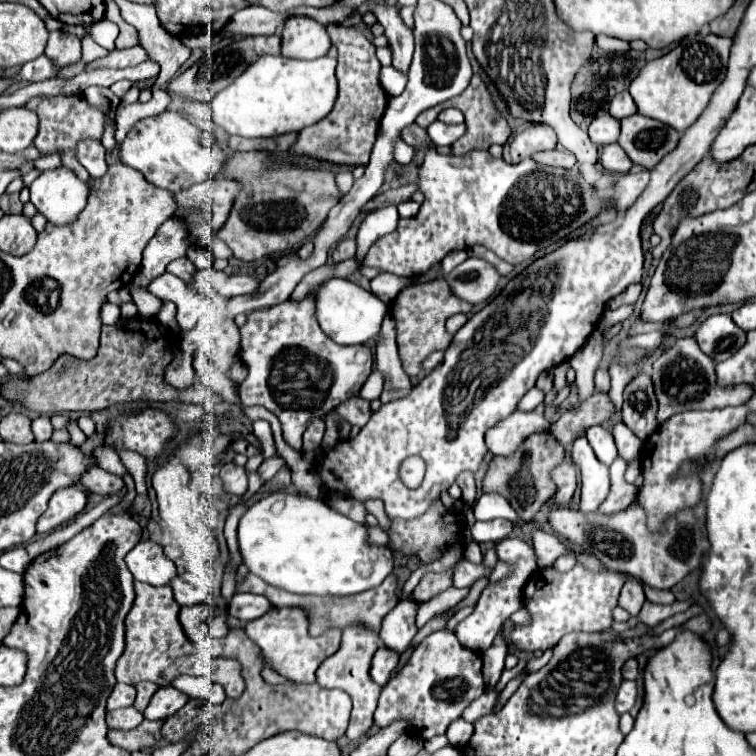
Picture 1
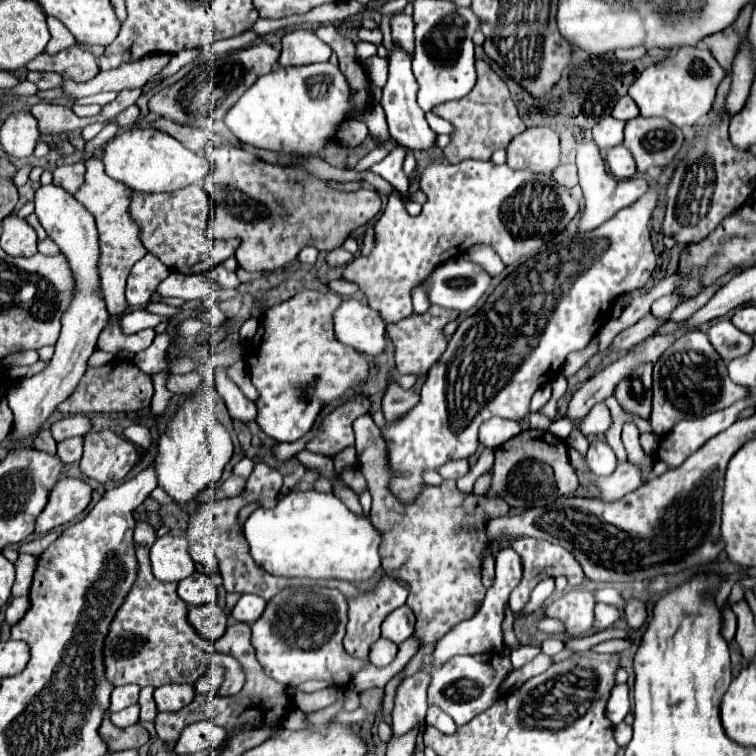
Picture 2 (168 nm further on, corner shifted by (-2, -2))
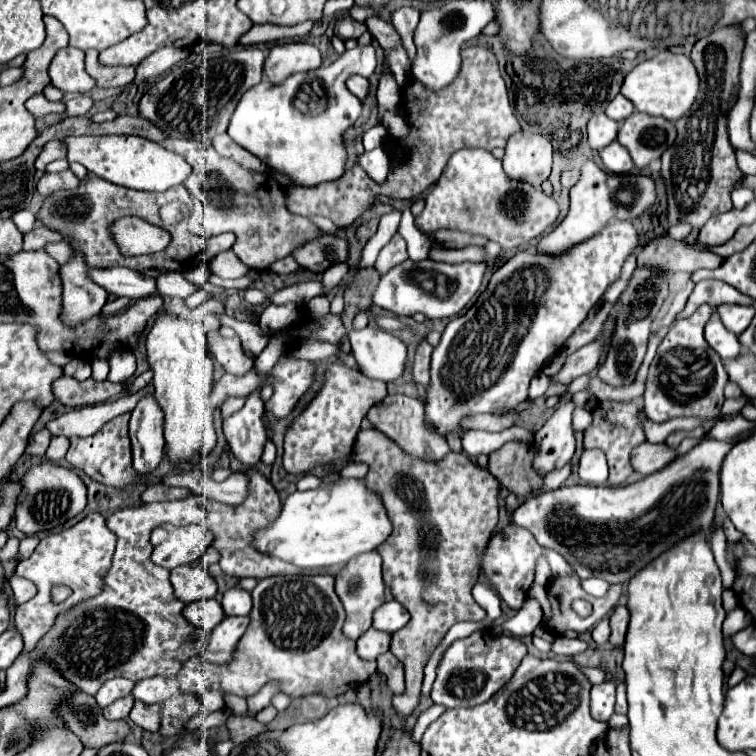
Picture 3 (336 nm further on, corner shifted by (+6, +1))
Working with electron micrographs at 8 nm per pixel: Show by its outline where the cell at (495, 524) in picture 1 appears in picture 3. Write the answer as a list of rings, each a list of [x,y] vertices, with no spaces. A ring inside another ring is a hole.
[[[739,436],[725,440],[705,438],[691,452],[677,456],[673,462],[669,462],[663,470],[627,486],[609,488],[609,486],[577,484],[569,488],[563,486],[559,490],[551,490],[537,498],[529,498],[513,512],[513,524],[527,528],[537,538],[539,544],[559,552],[571,564],[571,568],[575,568],[575,574],[581,580],[597,576],[611,584],[627,582],[639,570],[643,570],[647,564],[659,558],[663,552],[671,550],[681,540],[701,530],[711,530],[715,520],[715,506],[719,500],[717,484],[719,484],[721,460],[735,442],[739,442]]]

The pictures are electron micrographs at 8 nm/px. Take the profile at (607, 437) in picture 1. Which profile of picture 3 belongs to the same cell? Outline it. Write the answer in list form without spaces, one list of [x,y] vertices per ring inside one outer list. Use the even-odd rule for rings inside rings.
[[[583,450],[581,460],[579,460],[579,478],[585,484],[595,484],[601,486],[607,482],[607,460],[603,456],[603,452],[599,450]]]

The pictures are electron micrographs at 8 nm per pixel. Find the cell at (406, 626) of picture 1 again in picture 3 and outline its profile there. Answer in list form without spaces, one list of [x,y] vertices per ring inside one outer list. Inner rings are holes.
[[[389,600],[387,604],[381,604],[379,610],[375,610],[375,620],[373,620],[373,626],[377,630],[383,630],[383,632],[397,632],[401,630],[407,622],[411,620],[409,612],[395,600]]]

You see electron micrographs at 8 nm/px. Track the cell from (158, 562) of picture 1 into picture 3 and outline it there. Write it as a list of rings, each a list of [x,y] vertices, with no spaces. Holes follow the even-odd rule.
[[[185,526],[185,528],[173,528],[169,538],[153,548],[151,560],[153,564],[173,570],[183,564],[191,564],[201,558],[205,548],[211,544],[213,536],[207,530],[207,526]]]

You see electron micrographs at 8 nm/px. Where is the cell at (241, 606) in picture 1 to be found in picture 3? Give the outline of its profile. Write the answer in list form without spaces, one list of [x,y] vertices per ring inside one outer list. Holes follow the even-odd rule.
[[[231,588],[223,594],[223,610],[227,616],[249,616],[251,612],[251,594],[241,588]]]

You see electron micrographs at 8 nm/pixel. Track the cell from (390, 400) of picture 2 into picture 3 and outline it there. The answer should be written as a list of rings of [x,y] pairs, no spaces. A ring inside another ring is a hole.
[[[399,394],[399,396],[391,396],[387,402],[389,404],[373,406],[369,410],[367,418],[377,430],[381,430],[395,444],[399,444],[399,448],[403,452],[409,452],[411,456],[415,456],[415,458],[419,458],[423,462],[439,462],[451,452],[445,438],[435,436],[435,432],[427,432],[427,428],[423,428],[423,402],[421,400]]]

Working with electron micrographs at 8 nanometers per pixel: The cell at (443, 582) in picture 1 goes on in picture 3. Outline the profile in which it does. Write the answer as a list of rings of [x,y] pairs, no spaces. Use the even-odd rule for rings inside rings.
[[[369,428],[359,430],[353,452],[349,462],[367,464],[369,472],[365,476],[365,484],[371,492],[381,496],[381,502],[387,510],[387,516],[393,524],[391,536],[377,548],[379,556],[383,558],[383,580],[391,588],[393,598],[403,604],[411,620],[391,638],[391,652],[403,662],[405,666],[405,694],[393,696],[393,708],[397,716],[407,720],[417,704],[419,704],[419,690],[423,680],[423,668],[427,664],[427,652],[431,652],[447,634],[447,630],[463,620],[483,620],[485,610],[473,600],[471,588],[479,580],[479,560],[487,548],[487,542],[497,526],[497,504],[499,504],[499,482],[491,476],[489,470],[481,470],[477,464],[469,462],[465,454],[447,456],[447,460],[437,462],[421,462],[403,454],[397,444],[387,440],[383,432]]]

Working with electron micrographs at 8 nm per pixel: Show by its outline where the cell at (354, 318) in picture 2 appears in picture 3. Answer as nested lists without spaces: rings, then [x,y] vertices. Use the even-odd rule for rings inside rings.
[[[351,328],[347,336],[353,356],[365,376],[393,382],[403,374],[407,348],[401,340],[393,338],[389,332],[379,332],[375,328]]]

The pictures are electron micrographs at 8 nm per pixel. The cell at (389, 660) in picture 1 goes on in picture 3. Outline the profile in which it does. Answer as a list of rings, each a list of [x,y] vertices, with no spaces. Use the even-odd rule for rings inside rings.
[[[369,628],[359,640],[357,640],[357,654],[365,660],[375,660],[379,654],[385,654],[389,650],[391,634]]]

